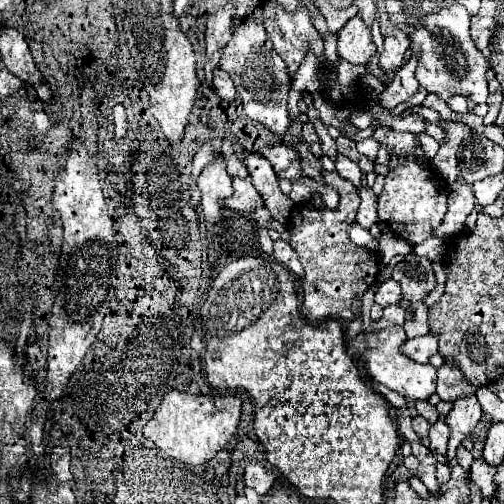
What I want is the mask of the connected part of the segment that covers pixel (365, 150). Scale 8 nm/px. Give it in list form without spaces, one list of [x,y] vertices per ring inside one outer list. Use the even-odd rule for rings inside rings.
[[[374,137],[362,139],[360,143],[356,143],[356,147],[358,147],[358,153],[366,155],[370,161],[376,161],[376,155],[378,155],[378,151],[380,151],[380,143],[378,143]]]

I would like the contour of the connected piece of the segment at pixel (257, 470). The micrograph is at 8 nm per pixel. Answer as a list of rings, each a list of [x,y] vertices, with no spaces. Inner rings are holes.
[[[250,463],[244,469],[244,483],[246,487],[254,489],[258,495],[266,495],[274,483],[274,473],[264,469],[260,463]]]

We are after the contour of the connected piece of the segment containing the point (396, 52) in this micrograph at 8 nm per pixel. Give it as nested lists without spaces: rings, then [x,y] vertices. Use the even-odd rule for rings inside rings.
[[[394,29],[384,37],[384,51],[380,53],[380,67],[384,71],[398,71],[404,65],[404,53],[410,41],[402,29]]]

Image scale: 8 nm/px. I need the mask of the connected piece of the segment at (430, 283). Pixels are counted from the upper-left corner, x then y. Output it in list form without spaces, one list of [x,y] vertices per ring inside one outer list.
[[[416,253],[404,255],[404,259],[394,267],[392,279],[402,285],[404,299],[422,301],[436,285],[432,261]]]

